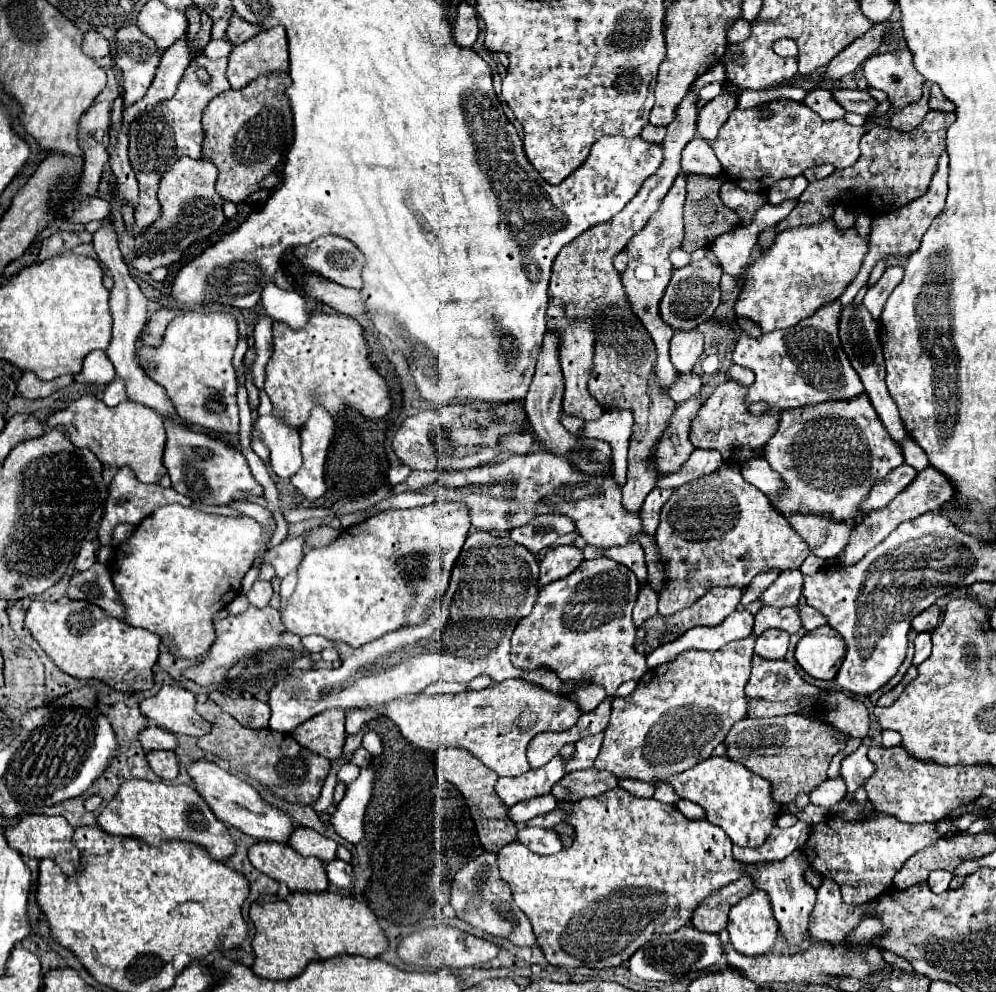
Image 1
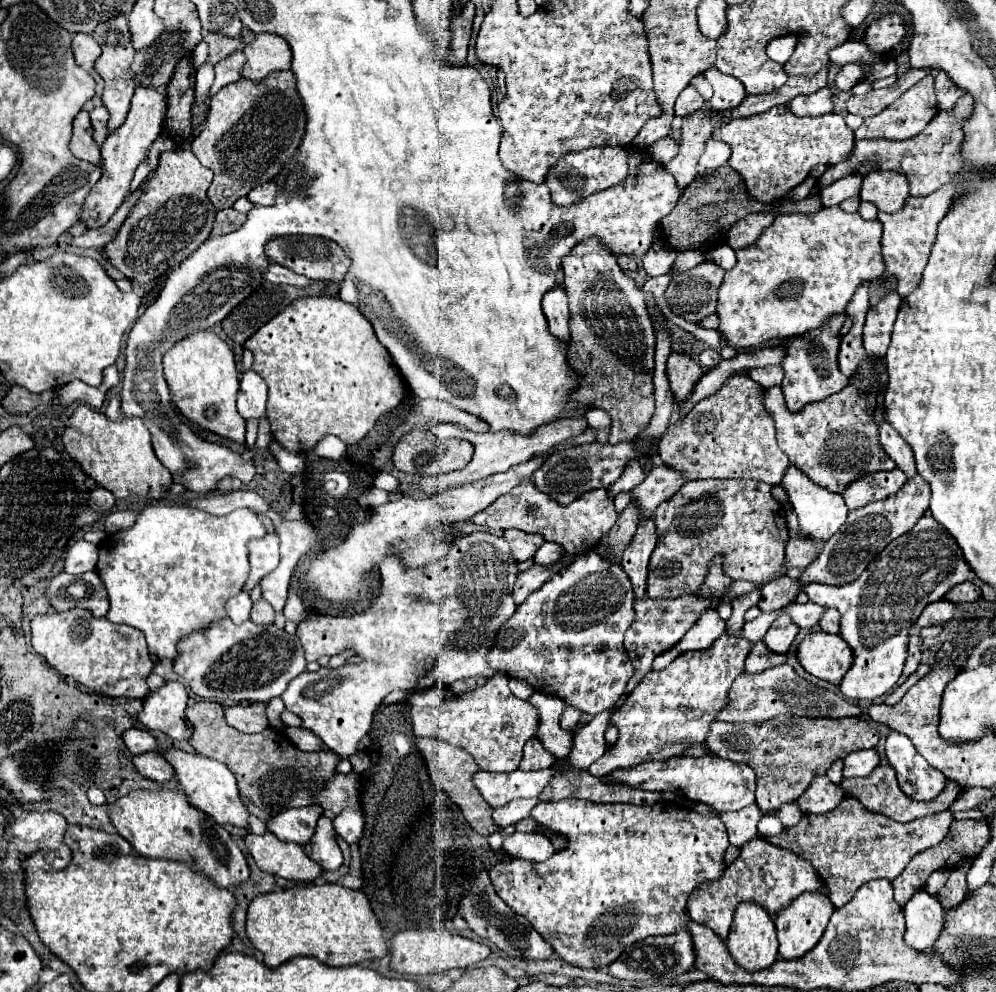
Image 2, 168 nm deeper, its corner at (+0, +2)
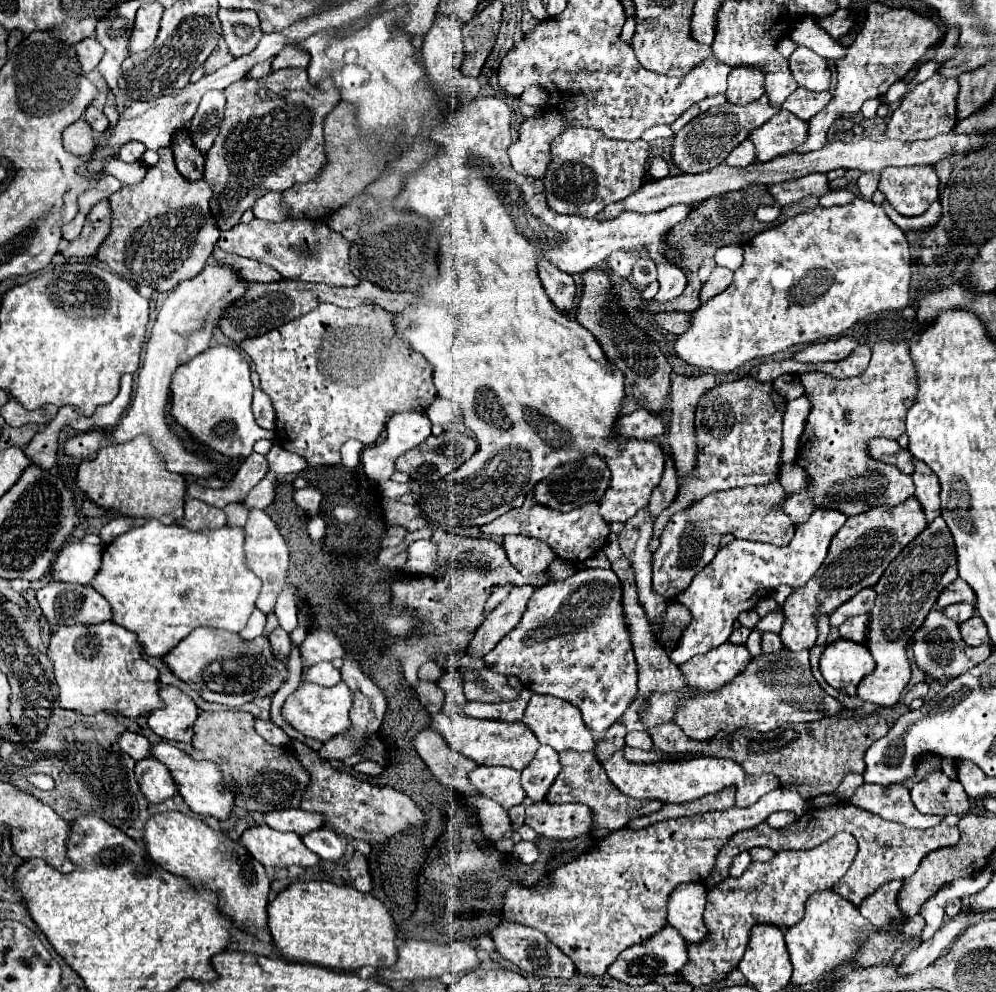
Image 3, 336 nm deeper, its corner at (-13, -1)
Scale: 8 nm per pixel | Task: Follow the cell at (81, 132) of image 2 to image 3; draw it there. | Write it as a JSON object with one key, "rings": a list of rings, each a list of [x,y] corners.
{"rings":[[[79,119],[77,123],[65,127],[63,143],[65,143],[65,149],[69,153],[85,157],[85,155],[91,155],[93,149],[95,149],[95,133],[87,125],[85,119]]]}

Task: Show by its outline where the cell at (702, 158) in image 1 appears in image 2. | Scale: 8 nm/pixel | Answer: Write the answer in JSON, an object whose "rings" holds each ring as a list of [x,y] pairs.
{"rings":[[[708,140],[704,144],[704,152],[698,160],[698,168],[700,170],[708,170],[708,168],[718,168],[722,164],[726,164],[730,158],[730,148],[728,144],[720,142],[720,140]]]}

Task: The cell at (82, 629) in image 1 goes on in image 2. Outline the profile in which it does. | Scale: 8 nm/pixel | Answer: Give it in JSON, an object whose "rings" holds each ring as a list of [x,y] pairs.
{"rings":[[[84,608],[38,614],[32,618],[30,628],[34,650],[60,674],[74,678],[90,692],[112,698],[144,698],[148,694],[146,678],[152,672],[154,662],[140,630],[112,624],[106,618],[94,618]]]}

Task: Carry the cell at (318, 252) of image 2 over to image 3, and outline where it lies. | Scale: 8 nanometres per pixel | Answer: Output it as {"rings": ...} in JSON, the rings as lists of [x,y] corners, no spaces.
{"rings":[[[253,219],[247,225],[239,223],[233,229],[223,231],[217,245],[235,255],[265,263],[273,267],[275,271],[279,271],[285,279],[325,283],[331,287],[353,287],[359,283],[349,269],[351,243],[319,221],[285,219],[285,221],[273,223],[273,221]]]}

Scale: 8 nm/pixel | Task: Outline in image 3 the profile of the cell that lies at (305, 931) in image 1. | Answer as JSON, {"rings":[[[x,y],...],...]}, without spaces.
{"rings":[[[297,881],[291,883],[287,889],[283,889],[269,903],[267,911],[269,911],[269,929],[273,945],[277,947],[279,955],[289,961],[313,963],[343,971],[357,971],[365,965],[391,967],[397,961],[397,947],[393,957],[393,943],[395,943],[393,917],[389,915],[387,907],[371,893],[361,893],[351,885],[335,885],[329,881]]]}

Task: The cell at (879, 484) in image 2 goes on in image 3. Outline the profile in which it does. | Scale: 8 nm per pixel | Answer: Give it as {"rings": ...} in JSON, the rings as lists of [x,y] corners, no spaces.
{"rings":[[[877,343],[873,347],[873,357],[869,367],[853,377],[853,379],[833,379],[829,373],[807,371],[797,375],[809,395],[811,411],[805,421],[805,429],[799,441],[795,463],[809,475],[811,483],[807,491],[785,495],[781,503],[781,511],[791,517],[795,525],[805,523],[817,507],[833,507],[843,511],[847,517],[869,511],[873,505],[899,505],[907,501],[913,491],[913,479],[901,473],[897,467],[869,459],[869,441],[877,437],[901,437],[905,433],[905,415],[907,409],[913,407],[913,399],[917,397],[917,369],[909,359],[909,343]]]}

